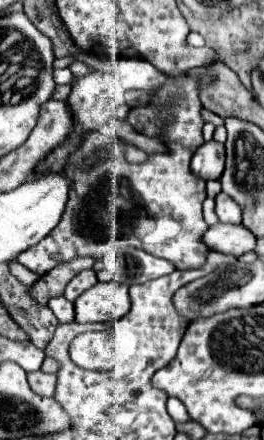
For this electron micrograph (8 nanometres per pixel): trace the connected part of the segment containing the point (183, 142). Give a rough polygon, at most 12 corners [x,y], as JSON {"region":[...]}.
{"region":[[119,60],[171,112],[141,164],[85,132],[61,222],[17,262],[37,274],[135,246],[201,268],[197,80]]}

